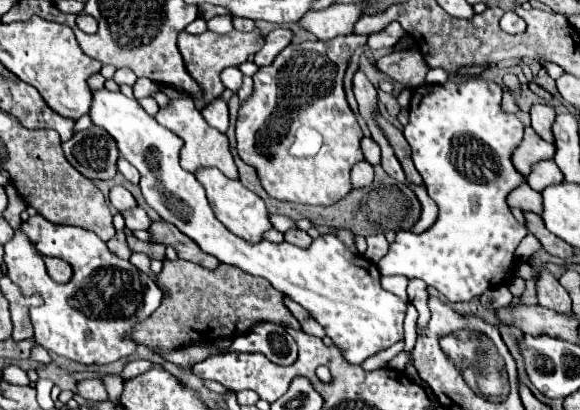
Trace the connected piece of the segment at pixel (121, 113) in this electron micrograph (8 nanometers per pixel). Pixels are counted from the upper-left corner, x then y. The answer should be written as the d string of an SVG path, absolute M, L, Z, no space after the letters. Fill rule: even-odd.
M97 89L93 91L89 115L93 125L103 127L117 141L121 155L139 169L143 199L163 221L175 225L221 263L267 279L277 291L299 303L325 329L335 347L341 349L345 361L359 365L377 351L403 341L407 303L381 287L381 273L373 261L351 253L347 245L331 233L319 235L307 249L287 241L271 243L261 239L259 243L251 243L237 237L213 215L205 189L195 175L179 165L179 149L183 141L147 115L137 99L129 99L119 91Z

